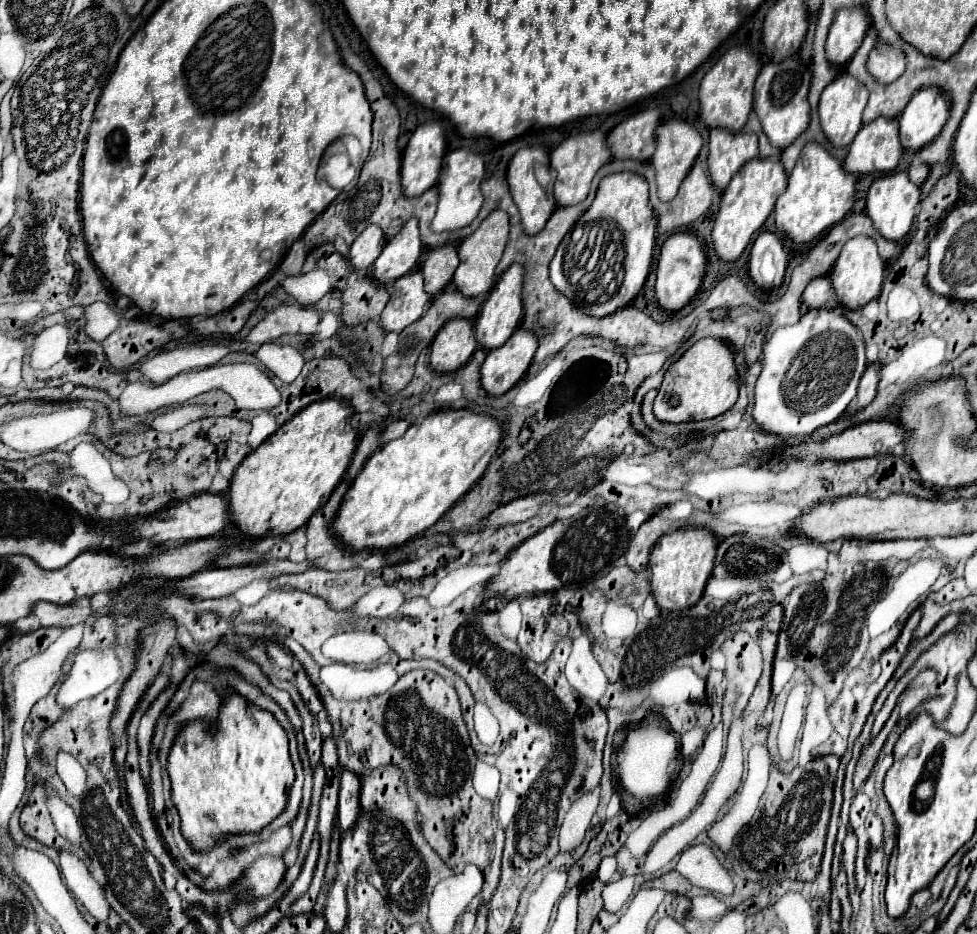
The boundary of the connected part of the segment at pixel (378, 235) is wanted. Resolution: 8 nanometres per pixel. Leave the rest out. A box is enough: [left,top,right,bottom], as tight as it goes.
[349,226,385,270]

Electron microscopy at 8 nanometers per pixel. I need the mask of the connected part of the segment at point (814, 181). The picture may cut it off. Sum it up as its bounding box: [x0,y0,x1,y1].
[775,142,857,242]

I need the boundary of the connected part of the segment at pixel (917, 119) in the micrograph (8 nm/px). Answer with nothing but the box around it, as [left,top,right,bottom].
[899,88,951,150]

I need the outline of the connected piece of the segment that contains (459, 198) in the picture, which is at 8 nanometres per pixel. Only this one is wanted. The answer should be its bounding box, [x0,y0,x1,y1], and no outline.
[431,148,485,232]

